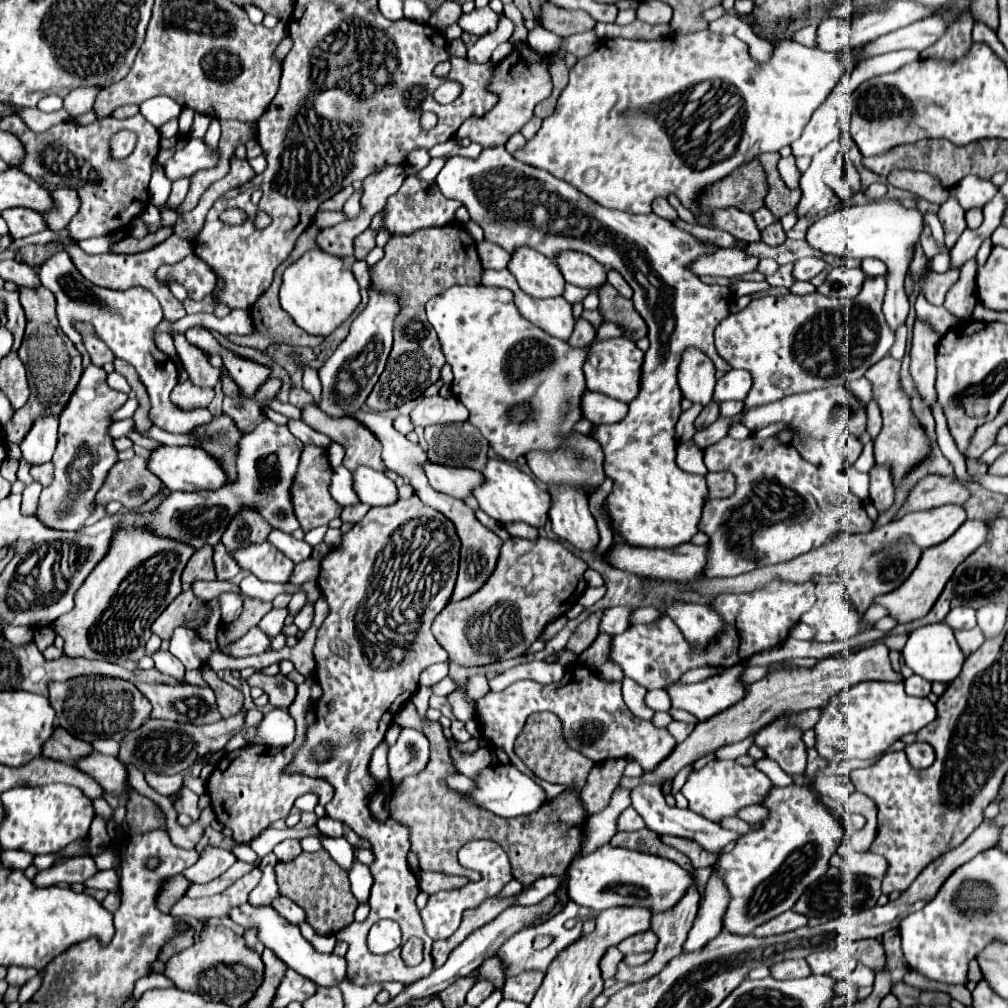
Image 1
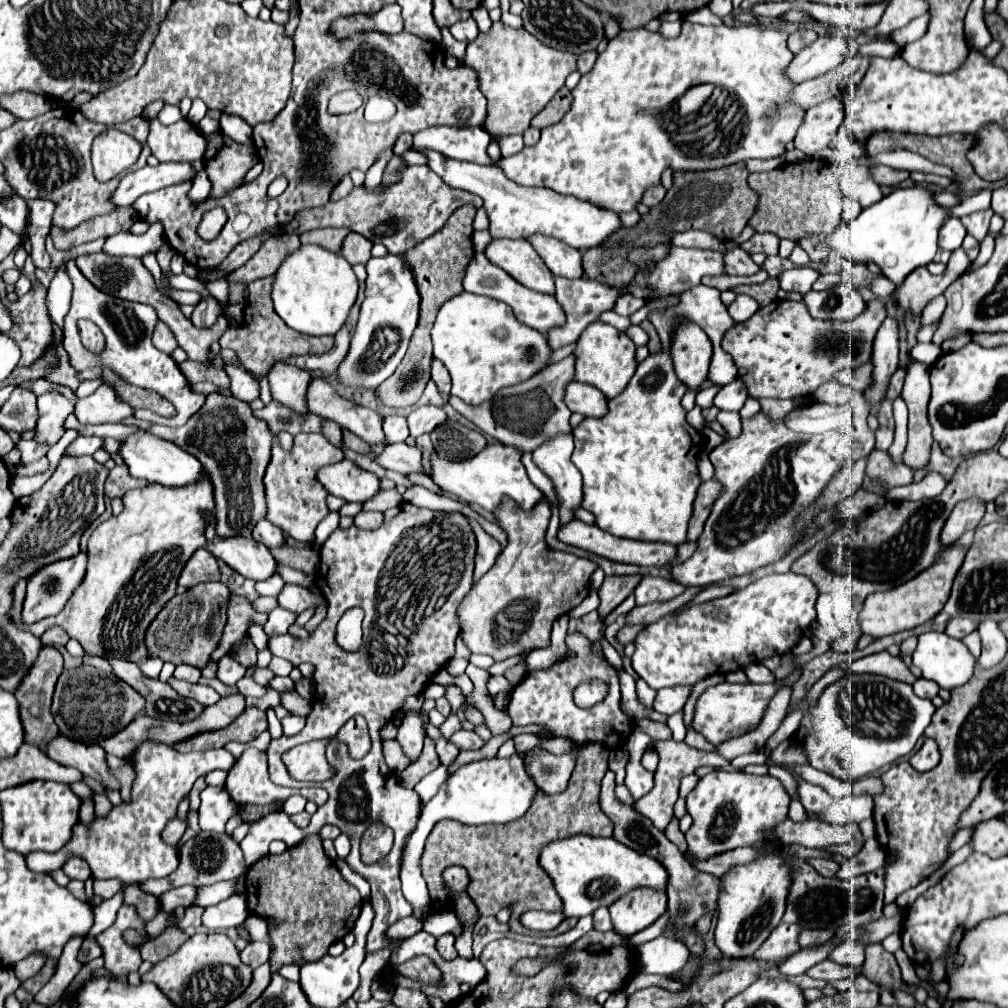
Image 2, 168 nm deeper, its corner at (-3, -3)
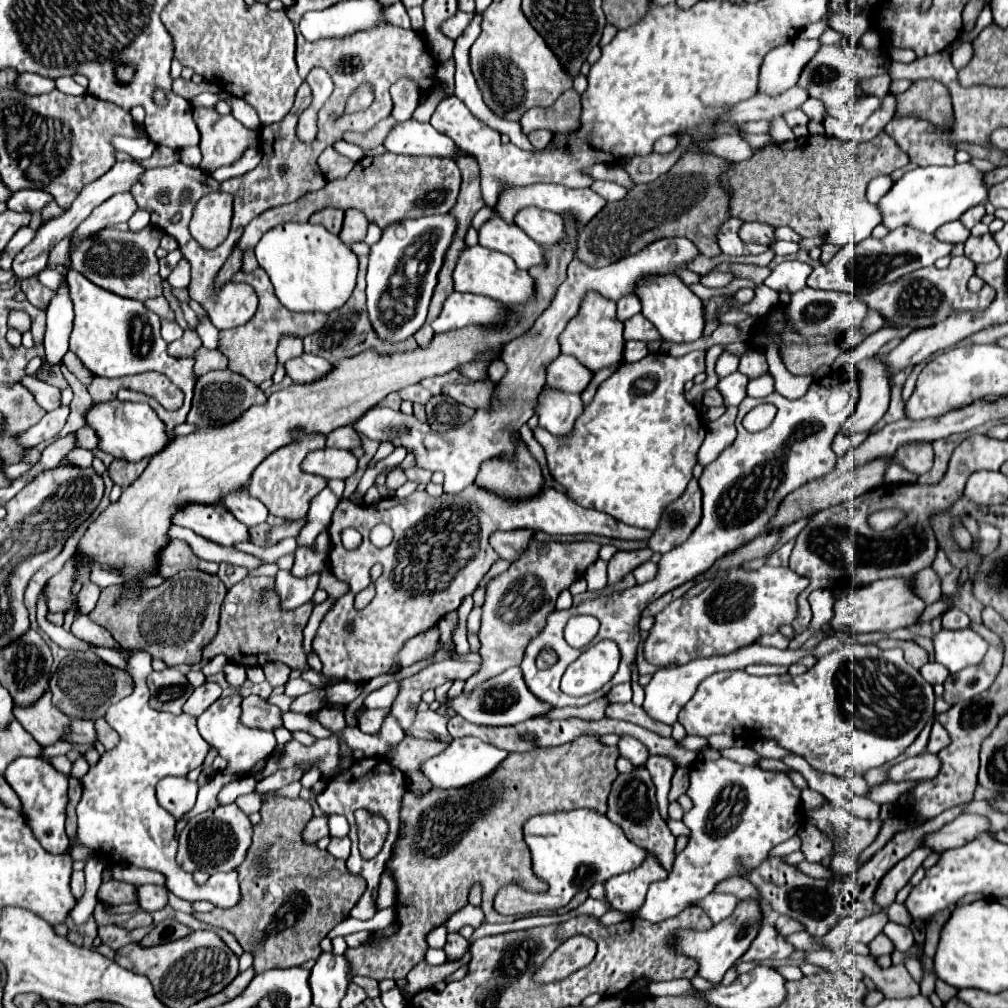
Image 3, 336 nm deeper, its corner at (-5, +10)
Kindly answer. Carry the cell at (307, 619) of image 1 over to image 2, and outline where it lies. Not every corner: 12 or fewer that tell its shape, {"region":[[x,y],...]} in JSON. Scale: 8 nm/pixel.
{"region":[[286,584],[278,604],[296,614],[322,598],[300,584]]}

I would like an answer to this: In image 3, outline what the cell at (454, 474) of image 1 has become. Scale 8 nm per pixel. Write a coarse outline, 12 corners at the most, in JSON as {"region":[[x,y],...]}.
{"region":[[350,425],[328,435],[326,447],[360,447],[360,435]]}

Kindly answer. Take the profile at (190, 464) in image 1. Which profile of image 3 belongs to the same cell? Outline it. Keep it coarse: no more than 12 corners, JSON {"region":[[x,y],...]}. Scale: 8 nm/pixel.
{"region":[[94,403],[86,423],[116,459],[154,457],[172,441],[144,403]]}

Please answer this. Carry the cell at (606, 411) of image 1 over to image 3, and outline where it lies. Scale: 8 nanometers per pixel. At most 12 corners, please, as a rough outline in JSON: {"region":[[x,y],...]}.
{"region":[[572,355],[556,357],[546,385],[582,393],[592,381]]}

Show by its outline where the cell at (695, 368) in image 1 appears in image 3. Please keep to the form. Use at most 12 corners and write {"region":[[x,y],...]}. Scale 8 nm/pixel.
{"region":[[664,275],[636,295],[664,341],[692,343],[704,331],[704,305]]}

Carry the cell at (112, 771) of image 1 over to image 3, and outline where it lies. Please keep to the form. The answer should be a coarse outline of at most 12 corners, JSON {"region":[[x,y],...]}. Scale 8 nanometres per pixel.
{"region":[[50,691],[14,717],[42,747],[70,735],[70,719],[52,705]]}

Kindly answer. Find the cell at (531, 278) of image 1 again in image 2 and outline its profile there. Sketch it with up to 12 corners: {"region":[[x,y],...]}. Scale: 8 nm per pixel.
{"region":[[492,240],[484,254],[526,288],[554,294],[554,274],[528,240]]}

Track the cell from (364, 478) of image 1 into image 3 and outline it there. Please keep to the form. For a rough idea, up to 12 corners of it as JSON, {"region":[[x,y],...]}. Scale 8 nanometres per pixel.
{"region":[[348,449],[312,451],[304,471],[348,479],[358,459]]}

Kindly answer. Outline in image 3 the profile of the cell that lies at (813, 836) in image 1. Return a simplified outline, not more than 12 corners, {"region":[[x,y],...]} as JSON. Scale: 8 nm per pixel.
{"region":[[758,899],[708,931],[678,931],[678,951],[720,983],[762,923]]}

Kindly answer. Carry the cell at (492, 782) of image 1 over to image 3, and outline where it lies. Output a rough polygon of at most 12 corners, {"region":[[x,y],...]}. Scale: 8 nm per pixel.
{"region":[[454,739],[422,765],[432,789],[470,787],[508,751]]}

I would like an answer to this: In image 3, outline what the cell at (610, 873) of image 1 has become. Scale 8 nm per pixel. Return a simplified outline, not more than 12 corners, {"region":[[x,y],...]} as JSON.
{"region":[[590,809],[524,823],[550,889],[514,883],[502,915],[556,911],[578,891],[632,871],[646,849]]}

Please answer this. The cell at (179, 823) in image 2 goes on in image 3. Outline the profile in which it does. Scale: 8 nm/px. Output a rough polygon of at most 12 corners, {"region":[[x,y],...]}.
{"region":[[184,777],[162,779],[158,803],[176,821],[194,807],[198,783]]}

